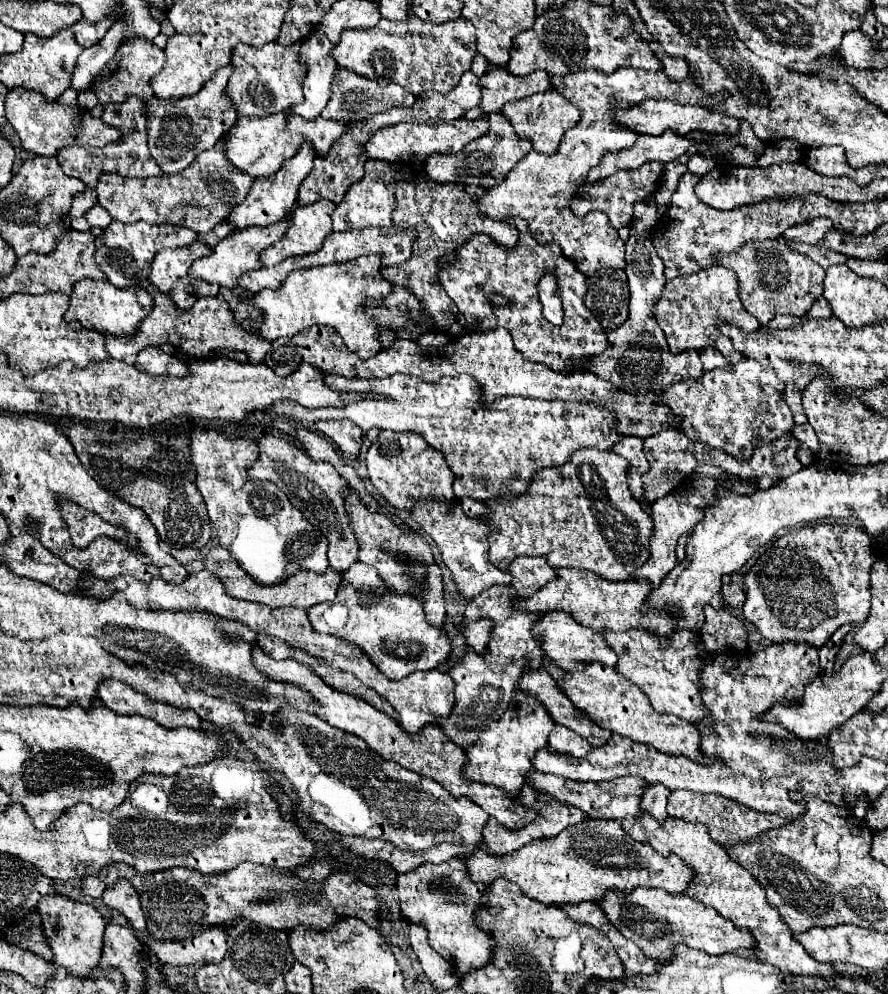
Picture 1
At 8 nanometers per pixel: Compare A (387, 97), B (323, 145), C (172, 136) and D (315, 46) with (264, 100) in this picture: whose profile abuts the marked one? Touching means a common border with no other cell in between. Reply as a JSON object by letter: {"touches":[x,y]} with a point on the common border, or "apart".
{"A":"apart","B":{"touches":[263,116]},"C":{"touches":[225,92]},"D":{"touches":[304,77]}}

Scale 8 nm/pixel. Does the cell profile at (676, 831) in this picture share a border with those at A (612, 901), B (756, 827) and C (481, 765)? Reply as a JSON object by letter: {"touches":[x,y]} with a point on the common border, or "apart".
{"A":{"touches":[724,918]},"B":{"touches":[702,824]},"C":{"touches":[526,775]}}

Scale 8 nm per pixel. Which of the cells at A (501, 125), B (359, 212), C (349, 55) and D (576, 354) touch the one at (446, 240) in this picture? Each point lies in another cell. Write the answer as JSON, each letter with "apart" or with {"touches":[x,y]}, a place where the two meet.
{"A":{"touches":[445,182]},"B":{"touches":[394,201]},"C":"apart","D":{"touches":[493,240]}}

